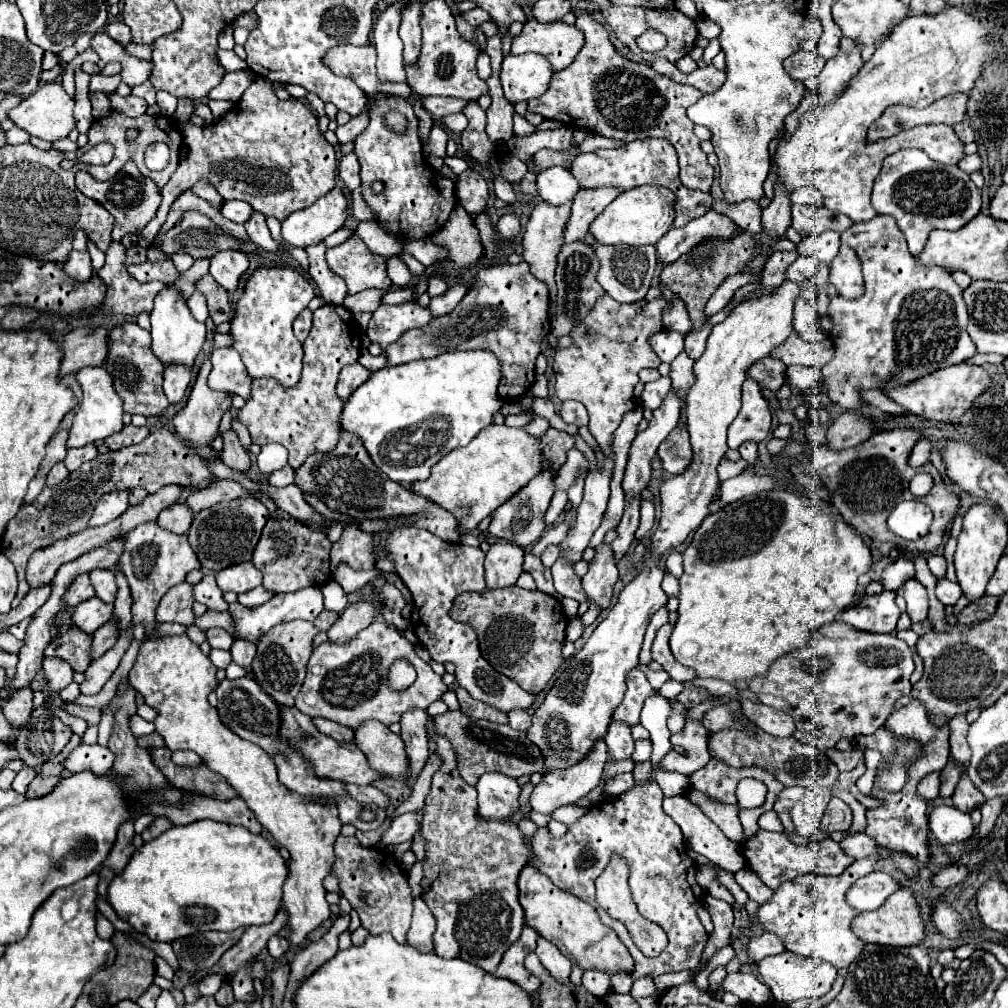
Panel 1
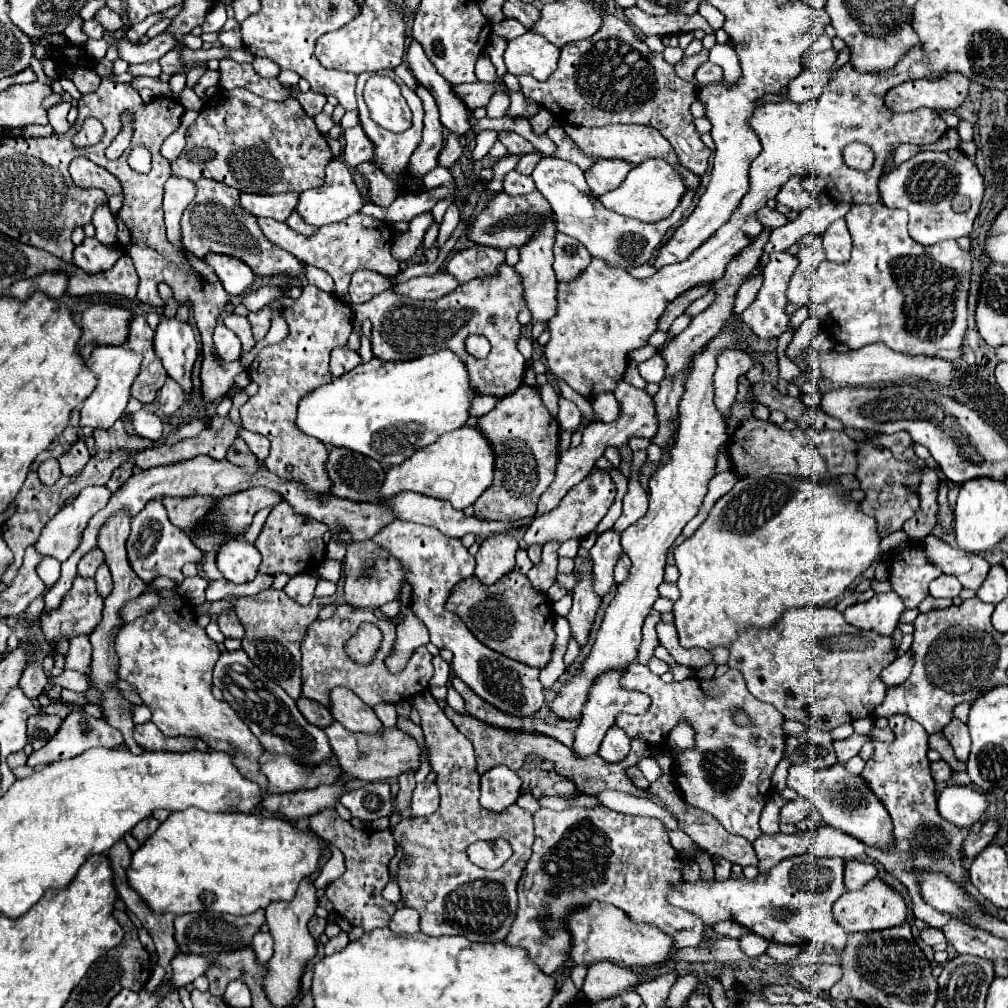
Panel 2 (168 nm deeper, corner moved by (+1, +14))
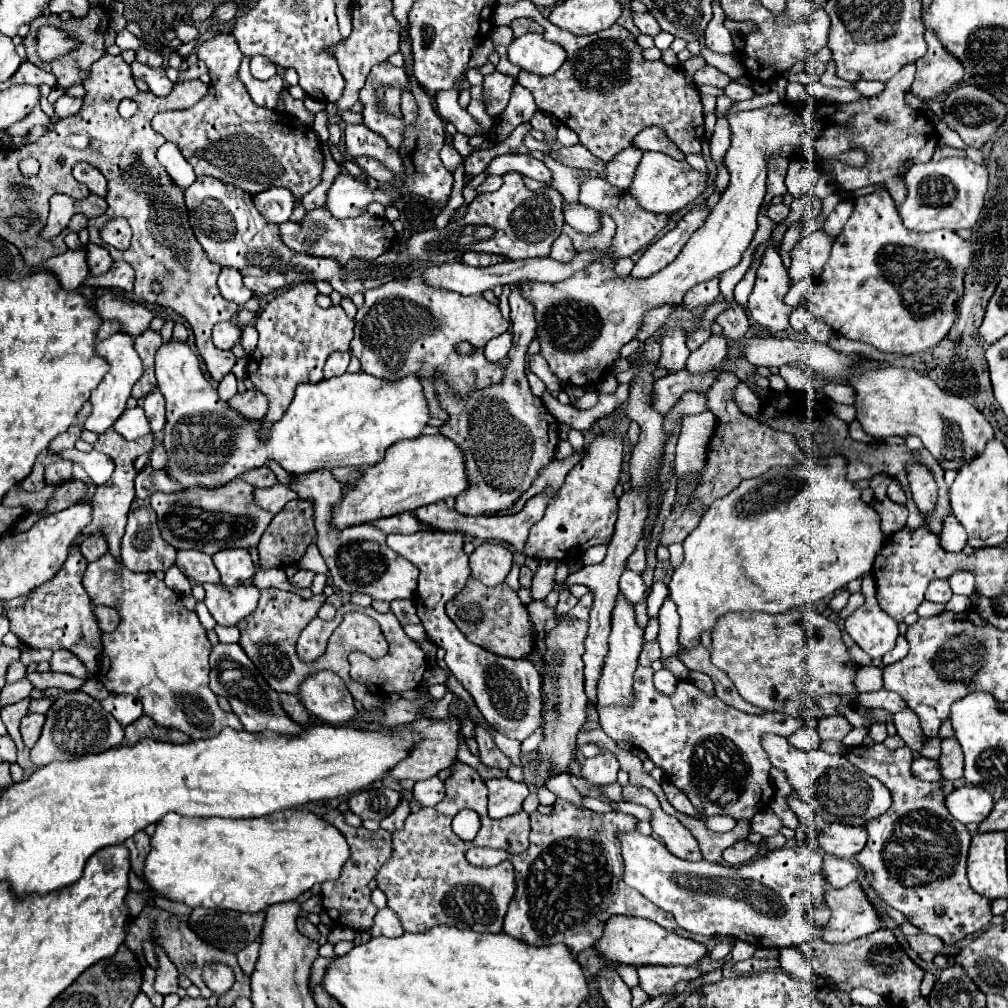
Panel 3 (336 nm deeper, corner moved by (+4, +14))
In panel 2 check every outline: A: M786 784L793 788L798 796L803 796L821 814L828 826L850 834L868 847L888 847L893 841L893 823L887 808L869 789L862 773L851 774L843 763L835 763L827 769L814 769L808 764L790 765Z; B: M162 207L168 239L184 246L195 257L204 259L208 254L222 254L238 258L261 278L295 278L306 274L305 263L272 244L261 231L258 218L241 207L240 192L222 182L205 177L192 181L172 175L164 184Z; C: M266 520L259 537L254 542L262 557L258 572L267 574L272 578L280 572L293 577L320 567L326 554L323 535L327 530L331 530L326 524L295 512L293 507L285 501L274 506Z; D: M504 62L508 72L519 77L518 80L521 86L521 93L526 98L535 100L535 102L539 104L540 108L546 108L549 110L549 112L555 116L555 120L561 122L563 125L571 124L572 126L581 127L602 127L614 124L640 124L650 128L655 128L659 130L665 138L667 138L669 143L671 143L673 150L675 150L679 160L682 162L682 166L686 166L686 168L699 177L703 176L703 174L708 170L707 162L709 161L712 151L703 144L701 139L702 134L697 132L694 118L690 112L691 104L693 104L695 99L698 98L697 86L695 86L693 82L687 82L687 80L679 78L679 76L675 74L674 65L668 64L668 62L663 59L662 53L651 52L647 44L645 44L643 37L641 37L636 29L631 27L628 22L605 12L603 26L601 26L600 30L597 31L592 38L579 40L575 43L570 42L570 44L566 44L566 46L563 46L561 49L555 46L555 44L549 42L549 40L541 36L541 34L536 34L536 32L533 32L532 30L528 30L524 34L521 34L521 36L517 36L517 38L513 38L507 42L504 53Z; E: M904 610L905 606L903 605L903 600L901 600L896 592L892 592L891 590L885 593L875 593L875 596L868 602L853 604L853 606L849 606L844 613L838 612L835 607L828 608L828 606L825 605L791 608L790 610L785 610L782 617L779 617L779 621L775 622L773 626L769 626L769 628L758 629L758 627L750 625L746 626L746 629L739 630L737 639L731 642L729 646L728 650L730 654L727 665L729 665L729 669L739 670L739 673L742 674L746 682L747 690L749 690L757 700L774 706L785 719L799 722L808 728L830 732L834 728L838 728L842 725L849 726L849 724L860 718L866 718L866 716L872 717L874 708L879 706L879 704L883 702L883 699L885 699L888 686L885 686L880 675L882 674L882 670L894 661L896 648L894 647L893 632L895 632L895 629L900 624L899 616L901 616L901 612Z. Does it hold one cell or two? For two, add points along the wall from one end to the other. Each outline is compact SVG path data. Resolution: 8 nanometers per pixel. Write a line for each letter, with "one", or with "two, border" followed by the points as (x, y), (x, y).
A: one
B: two, border (194, 181), (195, 194), (181, 214), (182, 244)
C: one
D: two, border (560, 49), (556, 67), (544, 80), (539, 80), (527, 73), (518, 76)
E: two, border (844, 613), (843, 617), (852, 625), (860, 629), (871, 630), (881, 635), (892, 637)

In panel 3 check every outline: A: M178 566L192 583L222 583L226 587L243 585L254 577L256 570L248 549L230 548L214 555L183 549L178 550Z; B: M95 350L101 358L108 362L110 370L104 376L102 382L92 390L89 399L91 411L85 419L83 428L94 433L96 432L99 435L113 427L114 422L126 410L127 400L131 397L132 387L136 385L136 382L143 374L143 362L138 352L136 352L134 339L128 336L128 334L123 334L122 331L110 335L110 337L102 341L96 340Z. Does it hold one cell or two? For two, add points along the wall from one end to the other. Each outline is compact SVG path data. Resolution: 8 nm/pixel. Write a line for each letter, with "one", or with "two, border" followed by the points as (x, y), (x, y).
A: two, border (212, 555), (211, 558), (221, 582)
B: one

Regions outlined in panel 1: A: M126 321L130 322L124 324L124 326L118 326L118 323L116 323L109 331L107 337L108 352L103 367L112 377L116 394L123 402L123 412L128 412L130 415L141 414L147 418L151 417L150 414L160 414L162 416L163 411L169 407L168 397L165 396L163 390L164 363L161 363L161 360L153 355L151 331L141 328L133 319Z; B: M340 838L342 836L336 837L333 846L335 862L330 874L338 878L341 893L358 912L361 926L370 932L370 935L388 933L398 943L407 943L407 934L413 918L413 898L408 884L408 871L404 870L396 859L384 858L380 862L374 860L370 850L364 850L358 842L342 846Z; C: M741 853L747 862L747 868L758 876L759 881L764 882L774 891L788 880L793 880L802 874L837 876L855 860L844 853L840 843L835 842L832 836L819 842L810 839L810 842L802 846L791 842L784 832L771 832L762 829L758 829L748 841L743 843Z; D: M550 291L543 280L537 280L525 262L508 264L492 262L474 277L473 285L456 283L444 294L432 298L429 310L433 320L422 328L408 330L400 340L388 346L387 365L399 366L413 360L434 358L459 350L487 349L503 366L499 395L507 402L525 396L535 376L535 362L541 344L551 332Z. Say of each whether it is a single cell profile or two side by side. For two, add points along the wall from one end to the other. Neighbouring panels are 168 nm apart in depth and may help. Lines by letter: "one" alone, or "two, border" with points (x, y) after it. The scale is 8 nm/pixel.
A: one
B: one
C: one
D: two, border (468, 287), (460, 301), (448, 313), (433, 318)

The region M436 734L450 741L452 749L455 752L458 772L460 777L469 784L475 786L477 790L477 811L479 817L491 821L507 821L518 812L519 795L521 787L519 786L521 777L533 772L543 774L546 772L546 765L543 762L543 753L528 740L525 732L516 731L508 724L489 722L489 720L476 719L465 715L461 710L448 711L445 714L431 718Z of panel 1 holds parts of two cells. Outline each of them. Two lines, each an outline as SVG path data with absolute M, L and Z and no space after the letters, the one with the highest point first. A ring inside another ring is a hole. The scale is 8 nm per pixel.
M460 709L434 716L431 720L436 734L450 741L455 752L460 777L469 786L475 786L480 776L487 772L504 774L517 780L521 780L525 774L546 772L543 753L540 752L540 749L528 740L525 732L516 731L508 724L472 718L472 716L463 714Z
M487 772L480 776L477 790L479 817L491 821L507 821L518 812L520 780L504 774Z

